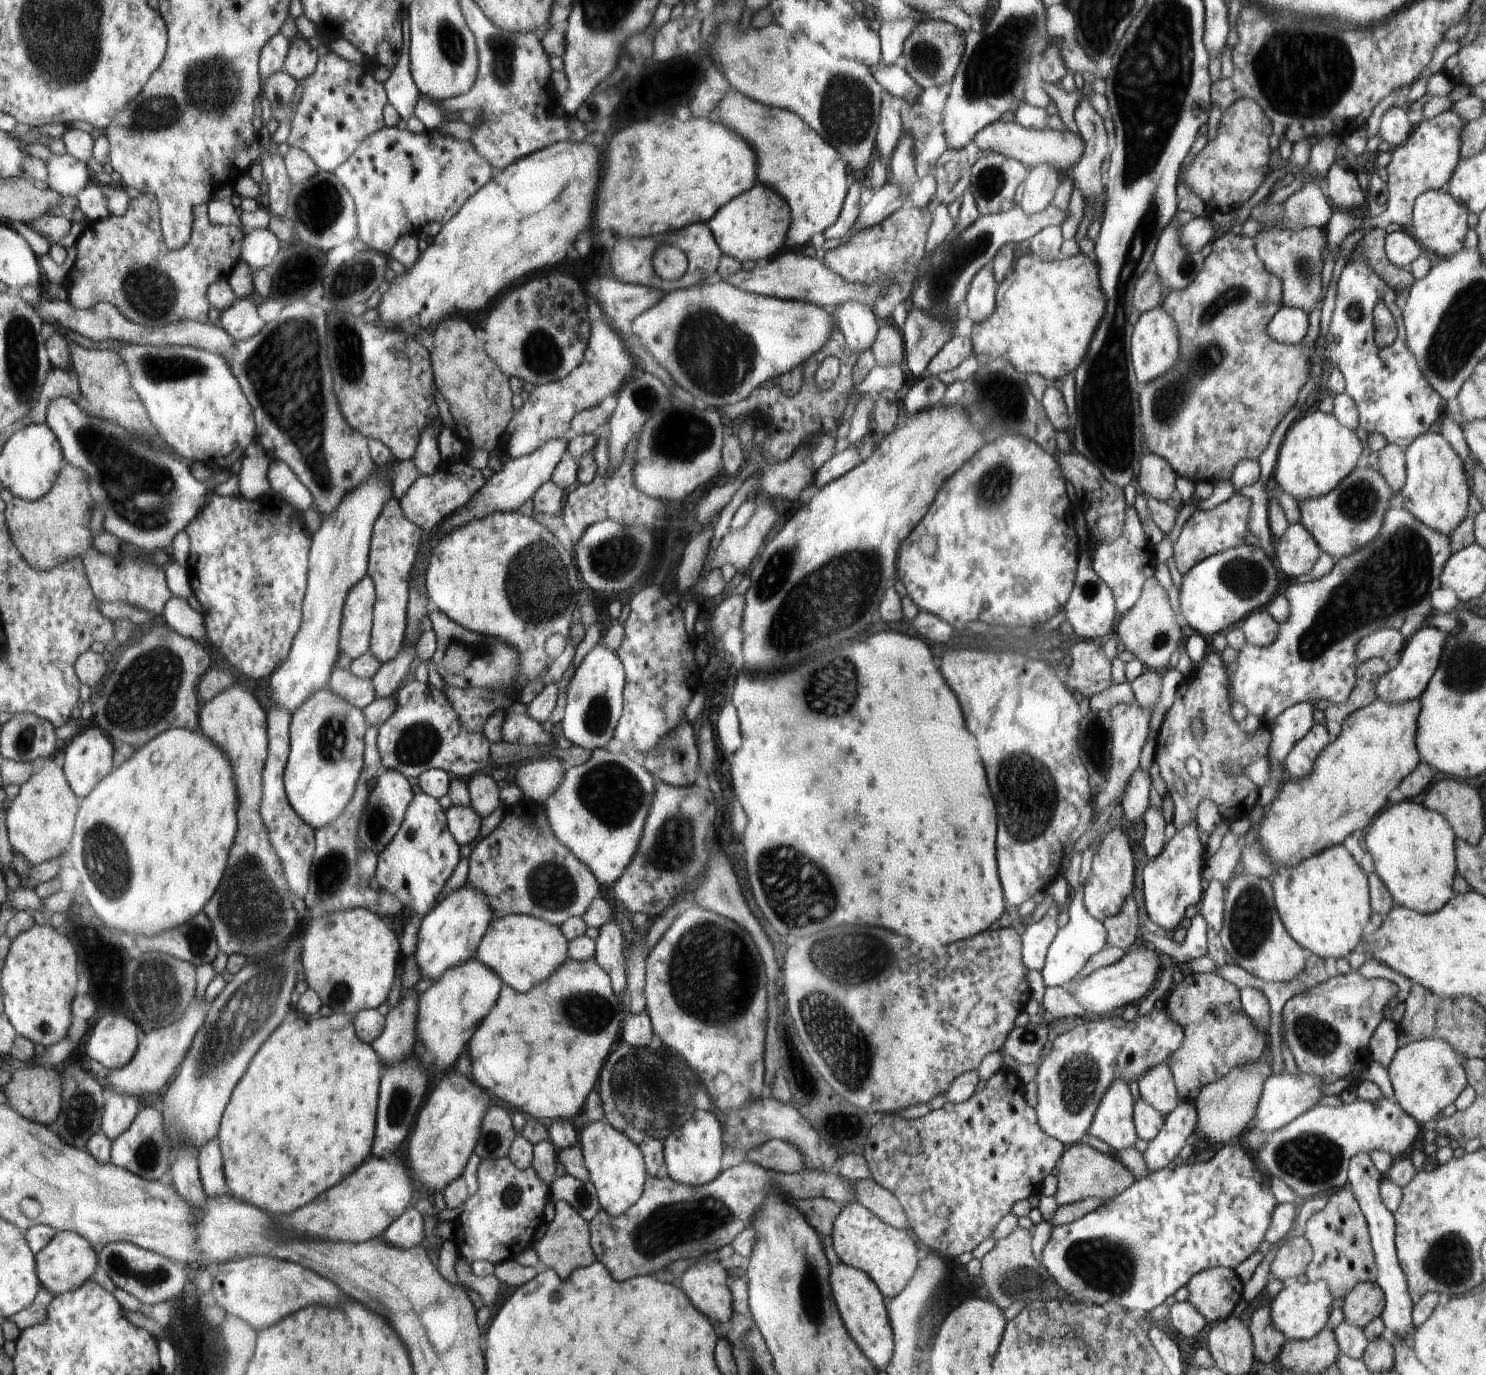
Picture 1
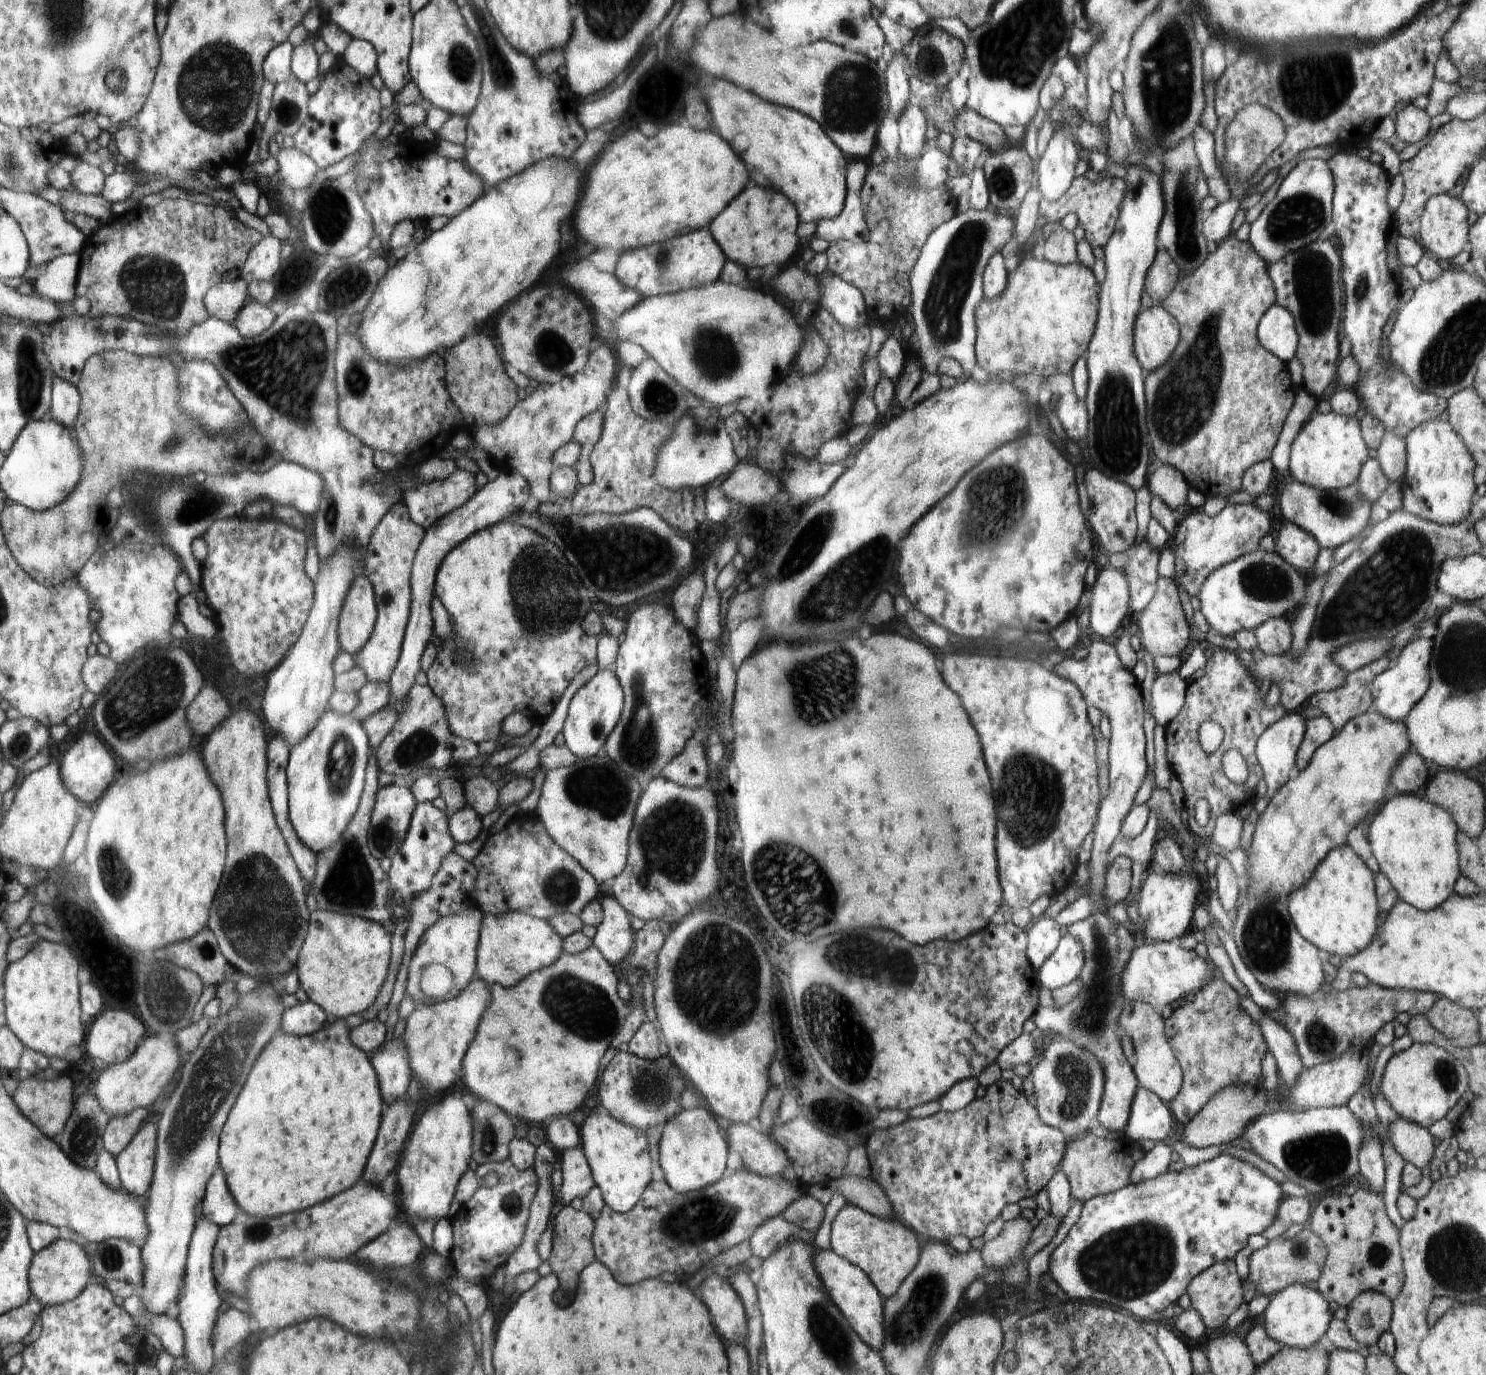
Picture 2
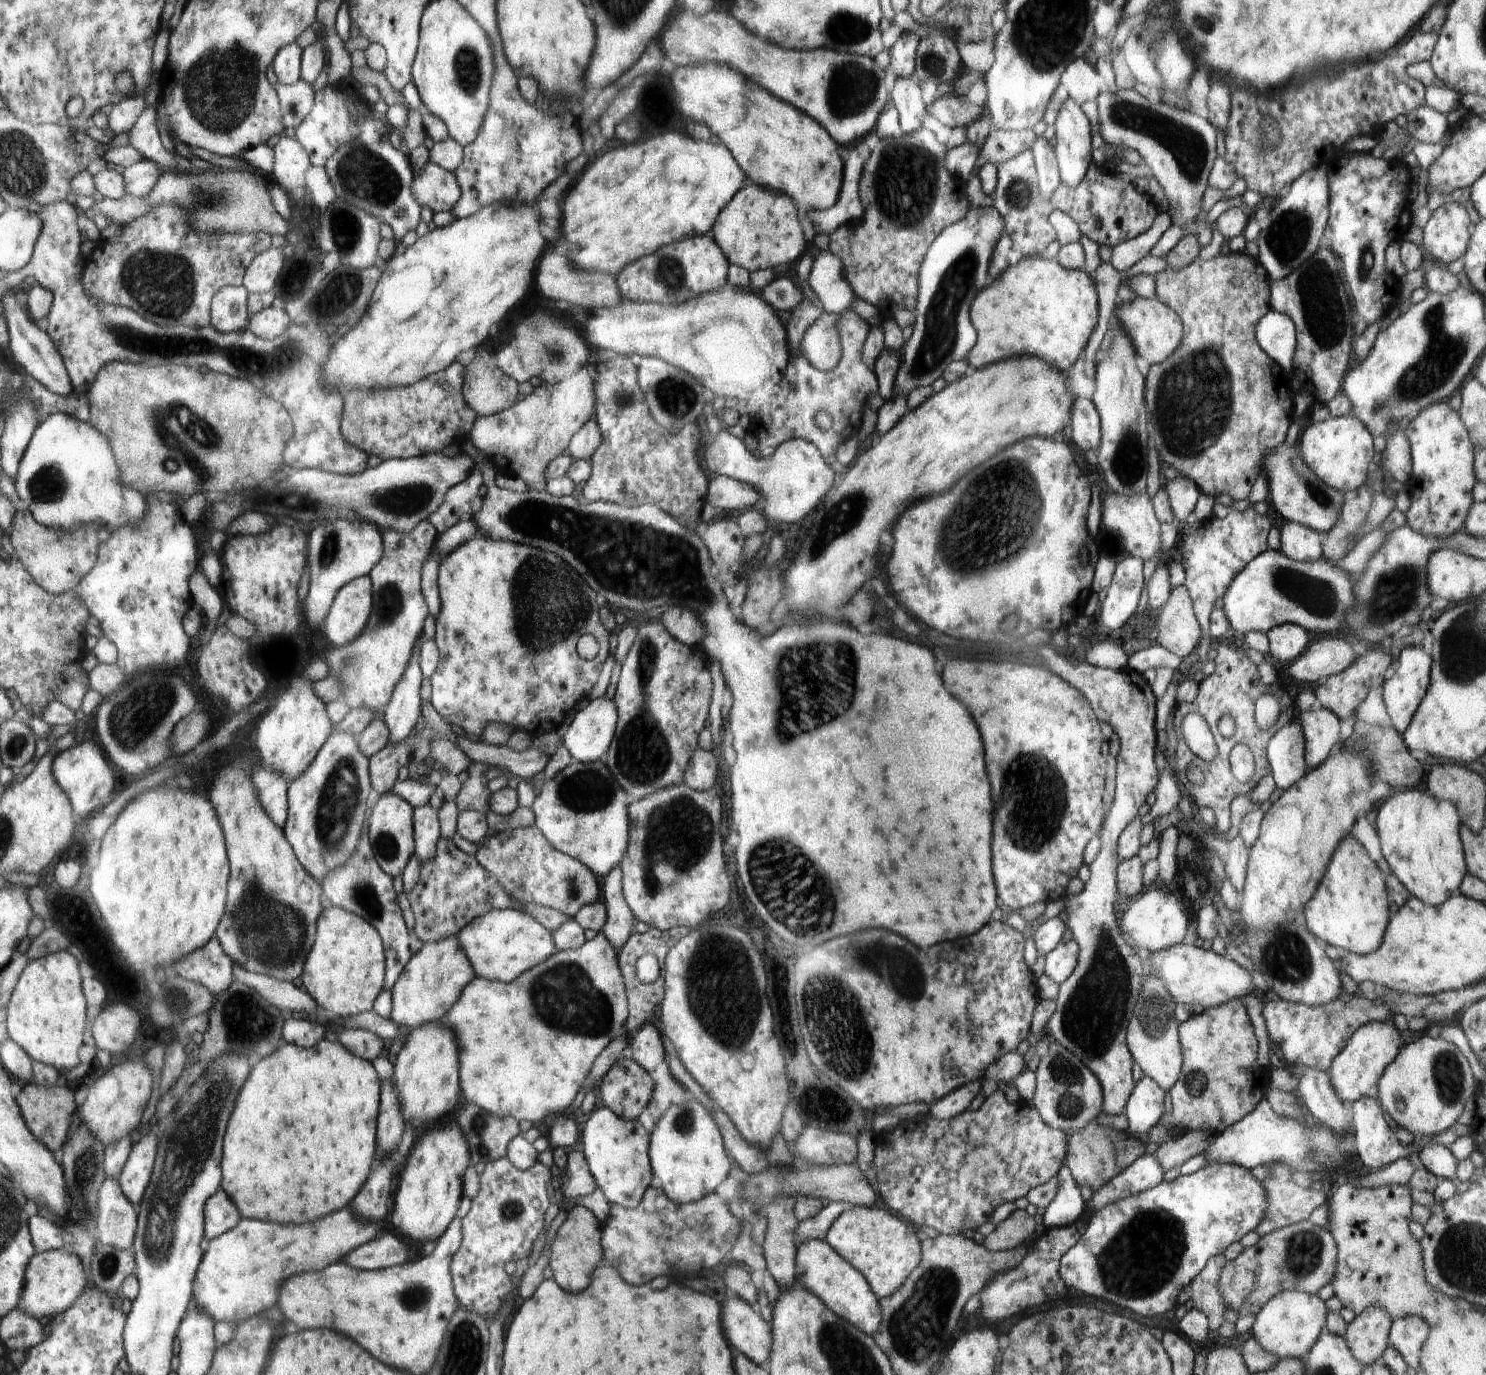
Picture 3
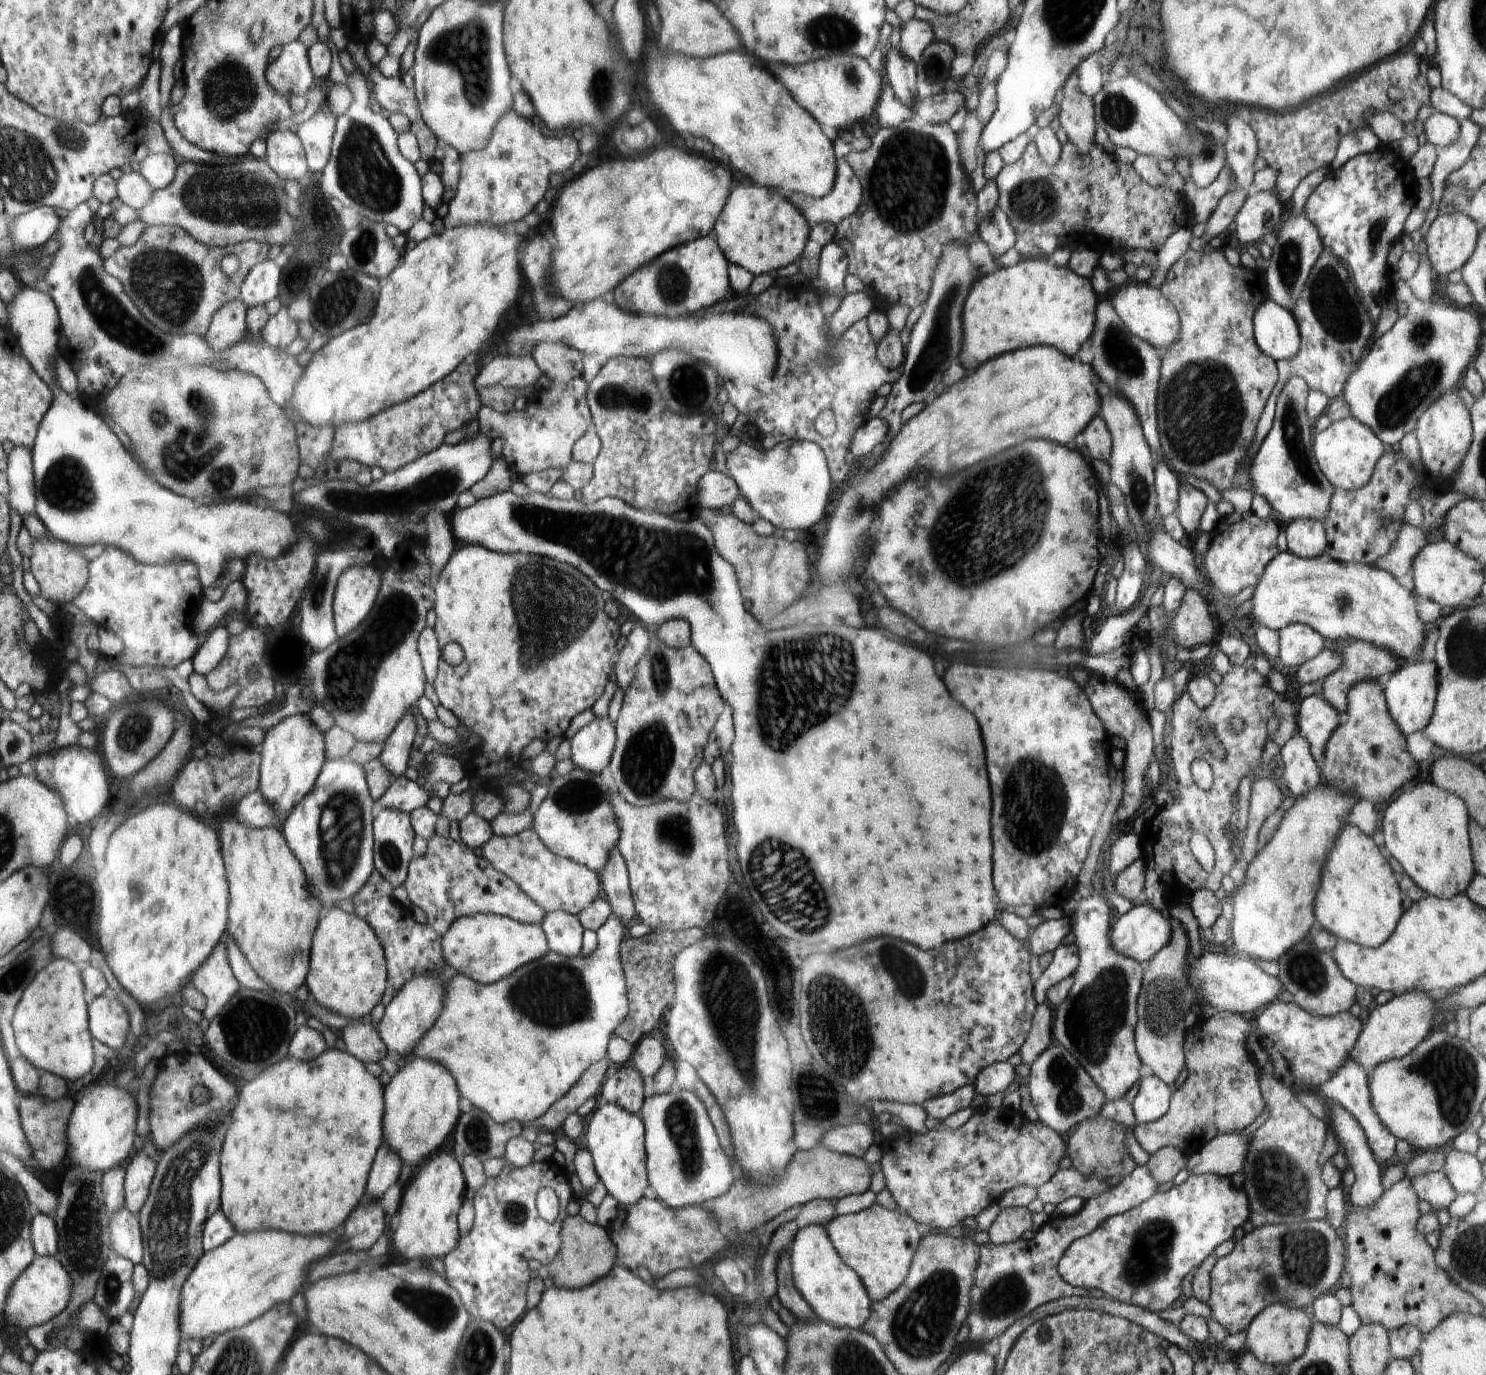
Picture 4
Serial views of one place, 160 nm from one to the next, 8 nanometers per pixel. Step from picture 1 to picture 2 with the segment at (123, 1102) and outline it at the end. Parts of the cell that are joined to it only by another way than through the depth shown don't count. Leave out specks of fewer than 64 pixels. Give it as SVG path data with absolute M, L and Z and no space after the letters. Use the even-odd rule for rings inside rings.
M143 1107L126 1117L110 1118L110 1126L104 1137L104 1150L116 1158L130 1144L147 1116L148 1110Z

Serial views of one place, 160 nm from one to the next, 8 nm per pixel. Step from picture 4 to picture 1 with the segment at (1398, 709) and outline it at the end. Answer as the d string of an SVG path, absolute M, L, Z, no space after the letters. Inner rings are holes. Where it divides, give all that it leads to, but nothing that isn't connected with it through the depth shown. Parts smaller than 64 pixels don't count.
M1425 623L1423 628L1416 631L1412 639L1407 641L1404 650L1398 656L1400 662L1396 668L1389 670L1377 680L1375 688L1377 696L1384 702L1396 703L1397 705L1419 699L1440 662L1442 647L1448 635L1448 633L1438 631Z

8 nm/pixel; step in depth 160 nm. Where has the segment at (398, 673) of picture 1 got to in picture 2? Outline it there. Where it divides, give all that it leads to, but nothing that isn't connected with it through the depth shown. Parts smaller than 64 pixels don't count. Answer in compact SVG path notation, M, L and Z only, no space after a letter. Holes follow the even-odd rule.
M368 681L358 692L358 704L352 710L351 715L361 723L371 714L380 712L390 702L388 683L375 683Z

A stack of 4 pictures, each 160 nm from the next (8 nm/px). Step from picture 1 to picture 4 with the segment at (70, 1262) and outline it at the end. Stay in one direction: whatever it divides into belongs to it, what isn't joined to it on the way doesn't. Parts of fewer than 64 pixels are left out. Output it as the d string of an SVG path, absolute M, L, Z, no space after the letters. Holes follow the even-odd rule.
M46 1255L34 1258L30 1266L18 1276L10 1287L7 1299L3 1306L4 1318L10 1324L23 1328L26 1332L30 1328L43 1325L63 1312L71 1300L71 1275L63 1263L55 1257Z

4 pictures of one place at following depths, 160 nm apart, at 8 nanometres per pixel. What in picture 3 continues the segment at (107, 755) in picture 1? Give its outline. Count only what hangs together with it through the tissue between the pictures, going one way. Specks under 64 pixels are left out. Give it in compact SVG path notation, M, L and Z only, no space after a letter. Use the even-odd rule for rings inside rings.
M92 742L75 744L58 752L51 770L54 772L56 782L59 783L62 792L65 792L70 799L74 814L77 814L82 821L86 821L86 816L90 816L94 810L102 810L113 799L112 792L116 786L114 774L108 766L108 762L104 760L102 752Z

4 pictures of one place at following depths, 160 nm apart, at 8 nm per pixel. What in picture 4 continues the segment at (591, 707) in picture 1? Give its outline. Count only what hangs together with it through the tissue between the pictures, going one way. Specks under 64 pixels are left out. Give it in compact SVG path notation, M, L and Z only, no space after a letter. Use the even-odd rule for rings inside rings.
M595 717L593 722L568 740L571 742L571 759L575 766L600 773L611 764L618 736L615 725L608 717Z

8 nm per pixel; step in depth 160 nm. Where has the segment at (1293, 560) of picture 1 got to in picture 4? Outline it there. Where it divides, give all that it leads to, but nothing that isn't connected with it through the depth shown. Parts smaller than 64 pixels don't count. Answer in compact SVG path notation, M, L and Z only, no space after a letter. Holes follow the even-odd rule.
M1293 520L1286 530L1289 552L1304 558L1320 556L1328 548L1326 535L1322 521Z

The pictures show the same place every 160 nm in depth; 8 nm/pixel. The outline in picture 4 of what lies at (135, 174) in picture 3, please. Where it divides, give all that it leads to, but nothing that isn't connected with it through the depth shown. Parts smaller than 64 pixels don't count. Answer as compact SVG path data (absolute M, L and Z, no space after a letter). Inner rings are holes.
M170 152L151 153L142 162L139 172L155 189L165 189L177 176L181 160Z

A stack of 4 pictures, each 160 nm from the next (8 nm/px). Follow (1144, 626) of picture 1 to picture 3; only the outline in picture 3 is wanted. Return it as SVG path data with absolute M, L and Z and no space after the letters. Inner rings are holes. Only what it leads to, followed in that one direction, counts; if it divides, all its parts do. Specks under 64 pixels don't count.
M1184 585L1172 587L1169 601L1159 612L1154 644L1162 645L1182 658L1188 656L1200 642L1200 623L1194 614L1192 599Z

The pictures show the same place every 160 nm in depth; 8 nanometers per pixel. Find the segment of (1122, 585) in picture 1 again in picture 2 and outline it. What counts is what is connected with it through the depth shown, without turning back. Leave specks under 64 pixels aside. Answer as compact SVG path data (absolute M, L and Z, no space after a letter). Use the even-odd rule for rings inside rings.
M1149 542L1134 544L1123 553L1111 553L1110 567L1124 569L1129 580L1130 612L1141 613L1154 598L1157 589L1158 551L1152 550Z

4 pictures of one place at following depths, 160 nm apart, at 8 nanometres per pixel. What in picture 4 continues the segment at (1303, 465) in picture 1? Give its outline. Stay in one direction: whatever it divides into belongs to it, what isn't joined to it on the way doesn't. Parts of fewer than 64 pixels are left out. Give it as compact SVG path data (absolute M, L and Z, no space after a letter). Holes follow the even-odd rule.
M1350 416L1332 423L1313 438L1313 451L1320 470L1335 489L1358 490L1368 484L1378 459L1384 454L1382 441L1366 426Z

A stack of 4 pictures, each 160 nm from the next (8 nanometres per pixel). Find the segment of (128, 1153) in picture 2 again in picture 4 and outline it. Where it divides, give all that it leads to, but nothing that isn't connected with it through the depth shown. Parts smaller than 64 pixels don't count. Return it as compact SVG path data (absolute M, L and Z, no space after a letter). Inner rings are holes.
M138 1151L125 1167L125 1207L134 1215L138 1216L140 1209L147 1202L151 1190L151 1182L154 1180L154 1168L156 1162L152 1162L148 1155Z

